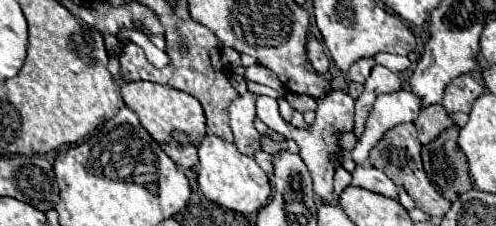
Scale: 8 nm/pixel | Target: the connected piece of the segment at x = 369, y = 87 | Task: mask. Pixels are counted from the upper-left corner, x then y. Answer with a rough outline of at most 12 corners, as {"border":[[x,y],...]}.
{"border":[[375,66],[365,82],[371,96],[401,90],[401,78],[385,66]]}

